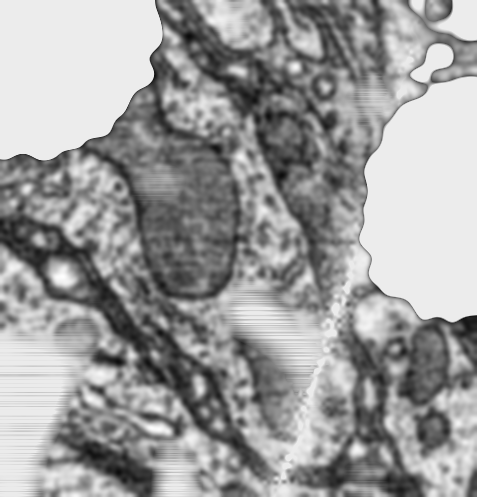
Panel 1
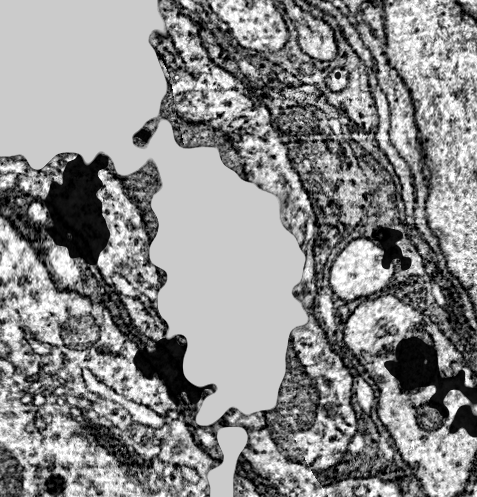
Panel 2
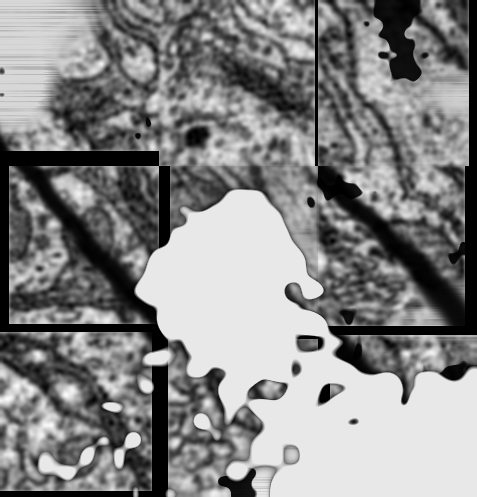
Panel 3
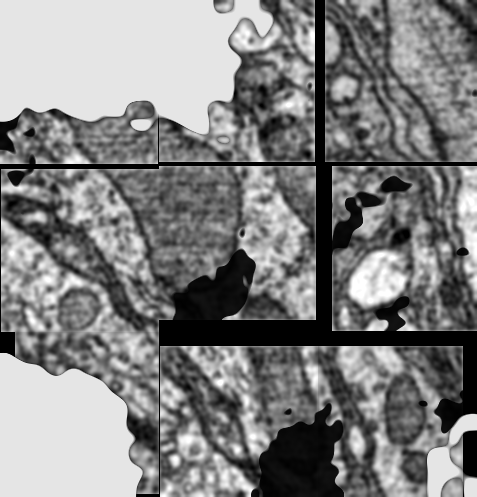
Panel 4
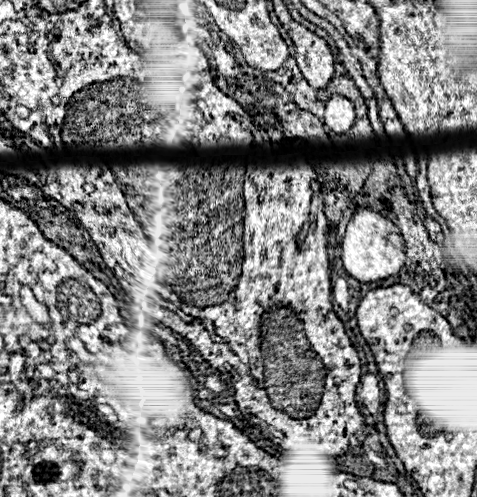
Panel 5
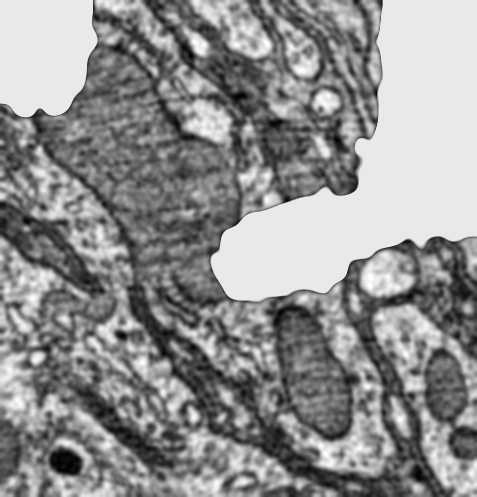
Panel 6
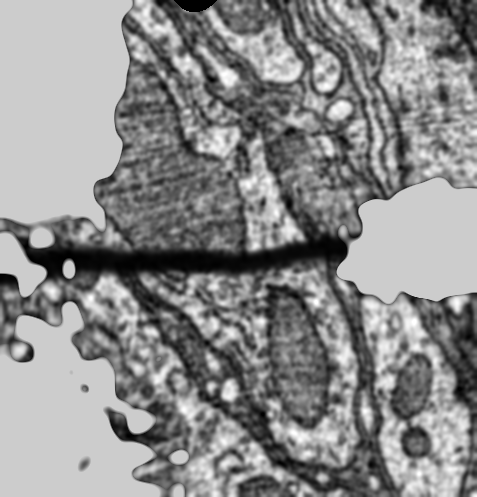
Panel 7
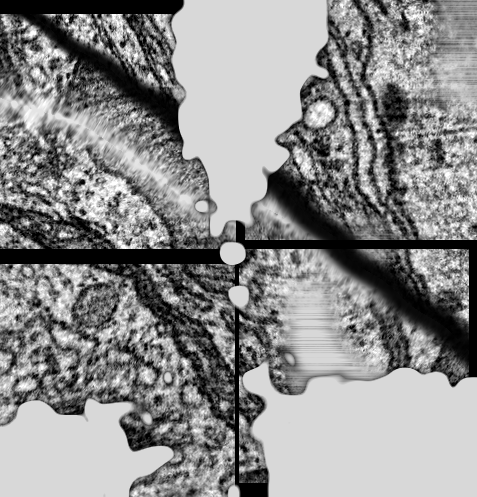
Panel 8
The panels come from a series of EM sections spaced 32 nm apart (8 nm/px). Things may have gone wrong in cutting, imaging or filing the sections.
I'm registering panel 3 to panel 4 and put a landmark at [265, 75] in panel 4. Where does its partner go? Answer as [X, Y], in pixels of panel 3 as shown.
[94, 99]

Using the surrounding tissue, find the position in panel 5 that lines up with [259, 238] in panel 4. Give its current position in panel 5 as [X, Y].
[266, 190]

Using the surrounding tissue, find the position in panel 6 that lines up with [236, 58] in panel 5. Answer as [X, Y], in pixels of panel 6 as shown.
[212, 42]

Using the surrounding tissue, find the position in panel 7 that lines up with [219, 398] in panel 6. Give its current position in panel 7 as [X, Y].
[207, 366]

